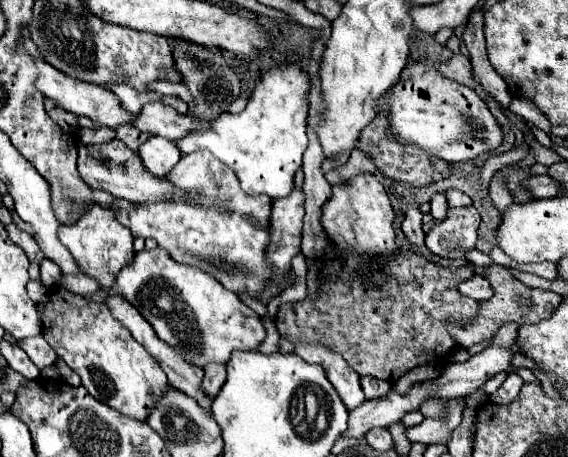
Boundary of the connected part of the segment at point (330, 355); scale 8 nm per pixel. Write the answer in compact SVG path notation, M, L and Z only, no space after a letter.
M297 344L295 354L301 356L307 362L323 366L327 380L333 384L337 394L341 396L345 408L351 412L359 404L365 402L361 384L359 384L359 374L333 350L325 346L311 346L311 344Z

